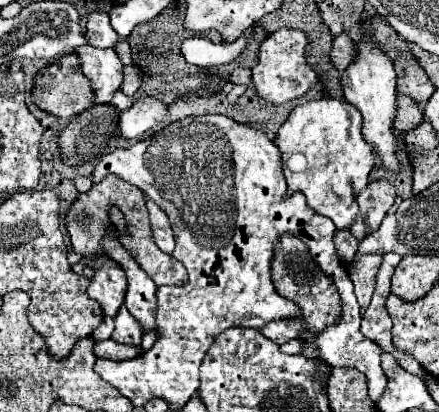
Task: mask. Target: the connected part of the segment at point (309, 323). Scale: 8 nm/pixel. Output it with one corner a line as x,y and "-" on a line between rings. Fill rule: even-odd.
282,234
278,238
278,244
274,246
274,258
272,258
272,282
274,282
274,288
280,296
296,302
296,306
302,310
302,318
286,318
286,320
276,320
276,322
270,322
266,326
262,326
262,334
266,338
270,338
272,342
276,344
284,344
288,340
302,340
302,348
300,348
300,354
304,354
306,358
314,360
316,362
316,368
318,368
318,376
322,382
328,382
330,378
330,370
332,366
322,360
318,356
318,348
310,342
306,342
302,338
302,334
312,334
316,336
318,332
322,332
326,326
338,322
340,314
342,314
342,308
340,308
340,294
338,294
338,288
334,286
334,282
322,272
318,270
318,264
314,262
308,246
296,238
294,234

